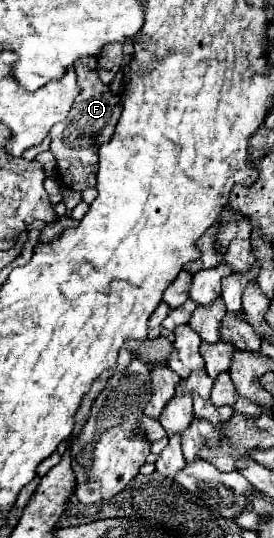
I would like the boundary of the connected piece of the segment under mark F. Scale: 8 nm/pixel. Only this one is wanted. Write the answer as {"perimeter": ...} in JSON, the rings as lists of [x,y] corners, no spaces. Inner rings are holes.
{"perimeter":[[[99,75],[77,77],[77,85],[81,93],[77,95],[67,119],[63,123],[57,123],[49,133],[51,137],[49,151],[57,159],[57,173],[61,183],[73,191],[85,191],[89,187],[95,187],[97,183],[97,151],[99,145],[111,139],[111,131],[119,121],[121,109],[119,95],[113,95],[109,87],[101,87],[105,83],[99,79]]]}

